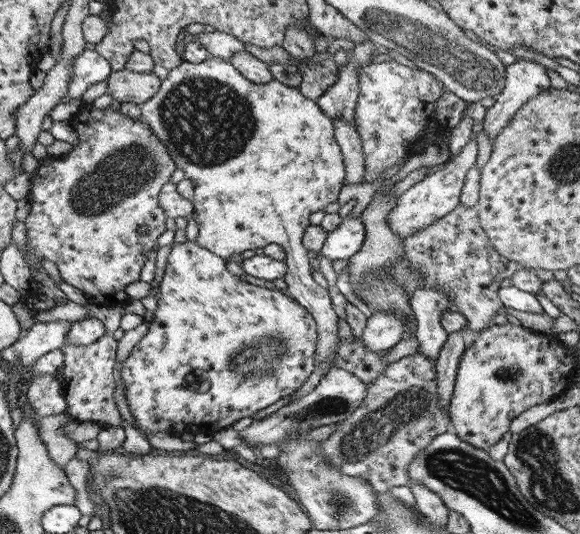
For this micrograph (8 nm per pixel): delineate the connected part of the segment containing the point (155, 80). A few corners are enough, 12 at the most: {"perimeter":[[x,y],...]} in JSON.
{"perimeter":[[112,72],[107,94],[143,105],[160,90],[154,72]]}

